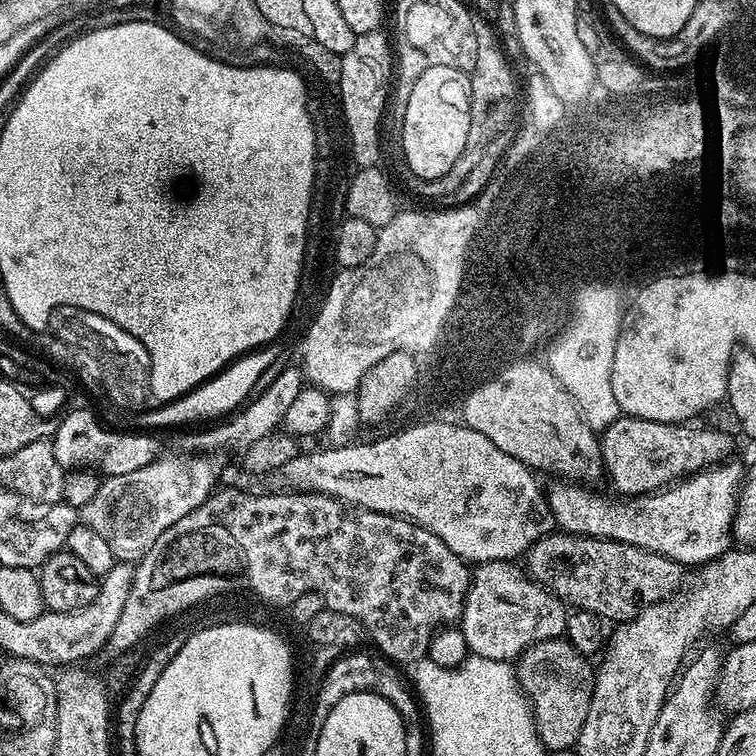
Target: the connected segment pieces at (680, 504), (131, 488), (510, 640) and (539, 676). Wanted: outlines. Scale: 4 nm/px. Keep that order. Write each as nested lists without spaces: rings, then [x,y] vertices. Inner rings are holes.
[[[732,463],[713,464],[712,467],[703,468],[693,476],[685,476],[683,480],[678,480],[675,484],[660,489],[659,492],[620,498],[617,499],[617,504],[611,500],[613,499],[611,495],[598,496],[589,487],[560,478],[552,482],[556,484],[546,488],[548,509],[552,511],[553,521],[563,531],[570,532],[574,536],[598,536],[601,540],[626,542],[650,550],[654,554],[662,554],[685,566],[699,566],[729,551],[733,543],[732,519],[736,513],[736,497],[740,494],[740,485],[744,482],[746,468],[743,463],[741,465]]]
[[[180,458],[176,464],[157,464],[157,462],[154,461],[150,462],[146,466],[142,466],[142,470],[134,470],[130,474],[105,477],[102,480],[103,483],[101,484],[100,488],[93,494],[89,502],[83,506],[82,516],[80,516],[81,523],[88,525],[90,529],[97,531],[97,533],[101,535],[103,539],[105,539],[107,545],[110,547],[110,550],[113,551],[114,556],[117,558],[117,561],[120,561],[121,563],[137,563],[144,555],[146,555],[150,548],[152,548],[152,545],[154,545],[154,542],[157,541],[159,535],[164,534],[166,530],[170,528],[170,526],[176,525],[179,519],[184,518],[190,511],[196,510],[198,506],[202,504],[202,502],[208,499],[210,495],[209,491],[205,491],[200,486],[200,480],[208,480],[211,478],[211,476],[214,476],[214,468],[212,472],[211,466],[206,464],[204,461],[192,460],[188,464],[187,459]]]
[[[492,560],[471,573],[458,627],[473,656],[512,662],[532,645],[565,635],[565,605],[516,566],[507,560]]]
[[[562,650],[558,654],[560,658],[550,658],[530,672],[530,678],[521,678],[528,680],[530,690],[536,694],[536,700],[530,705],[532,709],[532,719],[536,721],[536,733],[540,735],[545,749],[549,753],[564,752],[575,749],[576,739],[582,730],[582,722],[586,722],[586,682],[580,676],[582,672],[582,662],[578,660],[574,651]]]

